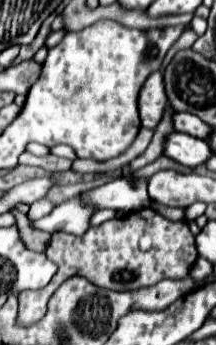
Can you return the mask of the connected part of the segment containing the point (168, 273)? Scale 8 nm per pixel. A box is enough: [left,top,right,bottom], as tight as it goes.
[17,209,197,327]

